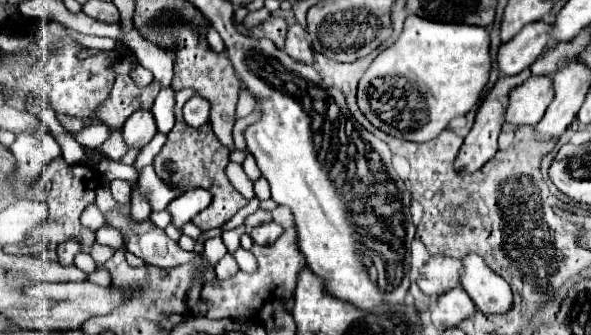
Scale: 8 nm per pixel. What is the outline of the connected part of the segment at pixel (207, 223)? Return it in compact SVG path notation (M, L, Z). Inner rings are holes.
M186 89L176 91L176 125L169 132L167 141L154 159L154 169L156 175L168 183L170 187L176 187L180 191L190 191L190 189L206 189L212 193L212 203L192 219L196 227L202 231L208 231L212 227L222 227L238 209L242 209L248 199L242 197L232 183L228 181L224 169L228 165L230 151L218 141L214 135L210 123L204 123L200 127L190 127L184 117L182 117L182 107L190 95Z

